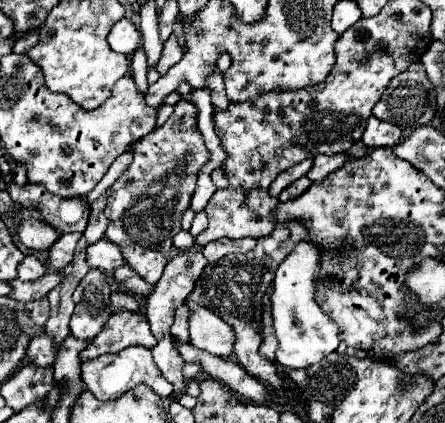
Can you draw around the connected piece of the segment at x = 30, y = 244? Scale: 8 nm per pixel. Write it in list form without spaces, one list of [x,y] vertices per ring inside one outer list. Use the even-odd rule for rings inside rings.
[[[28,218],[28,220],[20,222],[18,238],[26,248],[42,252],[42,250],[50,250],[52,244],[60,238],[60,234],[50,224],[46,224],[44,220]]]

